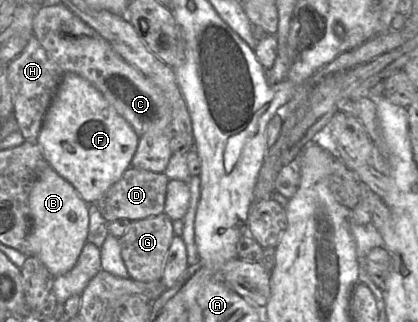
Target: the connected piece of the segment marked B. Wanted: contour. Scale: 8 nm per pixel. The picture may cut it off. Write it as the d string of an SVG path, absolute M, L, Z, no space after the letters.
M46 167L30 191L29 208L32 224L28 241L33 256L38 258L54 277L67 273L75 265L83 246L88 241L89 204L65 178L57 174L52 167Z

